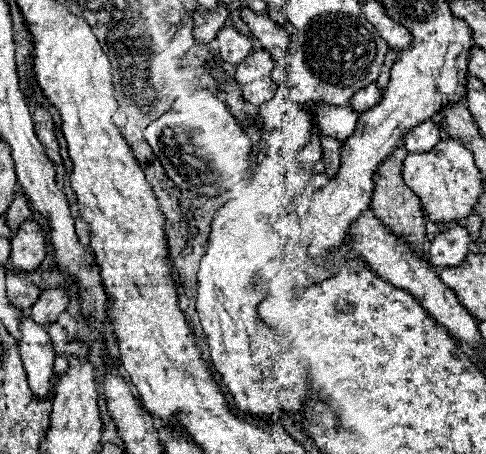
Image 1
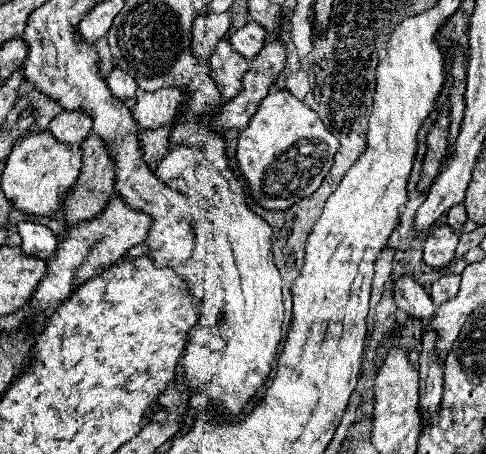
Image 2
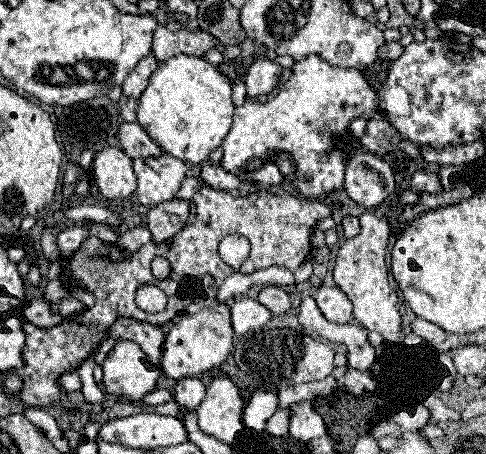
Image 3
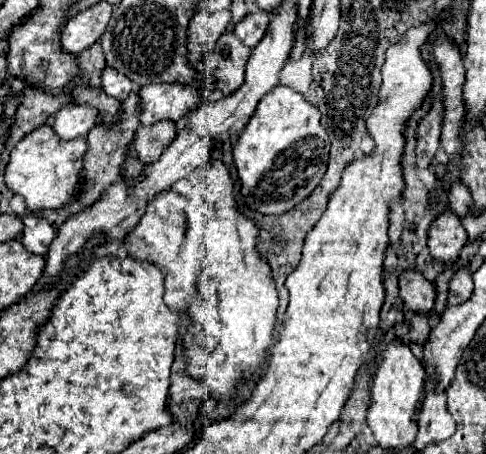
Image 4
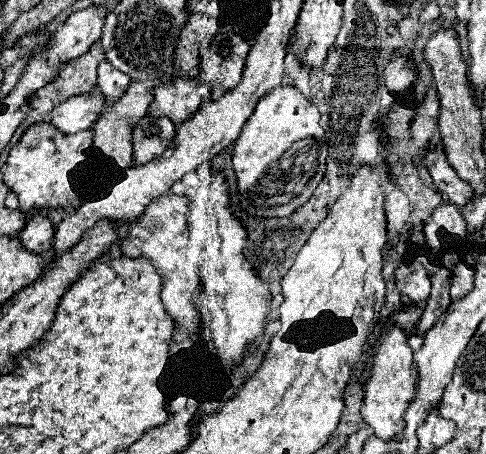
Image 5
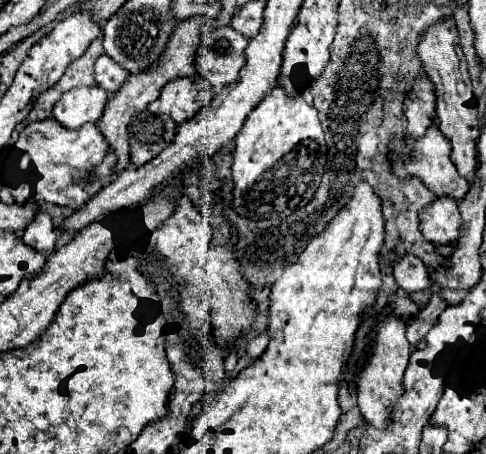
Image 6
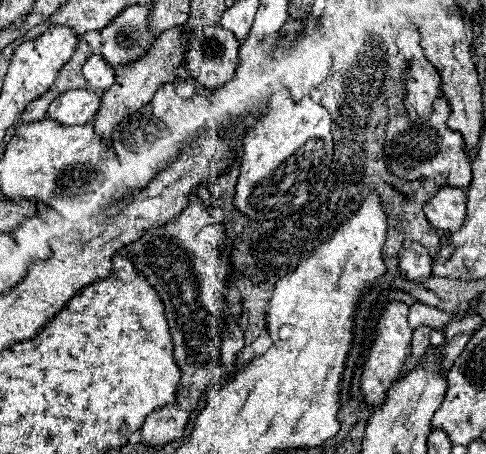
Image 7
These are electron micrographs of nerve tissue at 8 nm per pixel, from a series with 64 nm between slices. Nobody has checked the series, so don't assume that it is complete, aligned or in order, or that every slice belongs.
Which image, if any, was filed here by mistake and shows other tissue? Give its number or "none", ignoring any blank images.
3

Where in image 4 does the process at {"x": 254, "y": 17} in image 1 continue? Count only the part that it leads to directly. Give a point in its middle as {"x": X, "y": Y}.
{"x": 205, "y": 29}

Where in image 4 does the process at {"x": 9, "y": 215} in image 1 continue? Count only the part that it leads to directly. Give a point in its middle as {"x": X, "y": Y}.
{"x": 461, "y": 200}

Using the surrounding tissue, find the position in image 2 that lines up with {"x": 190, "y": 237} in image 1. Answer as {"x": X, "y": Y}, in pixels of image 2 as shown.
{"x": 292, "y": 246}

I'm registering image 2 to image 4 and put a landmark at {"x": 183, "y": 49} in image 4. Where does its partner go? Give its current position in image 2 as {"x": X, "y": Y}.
{"x": 181, "y": 50}

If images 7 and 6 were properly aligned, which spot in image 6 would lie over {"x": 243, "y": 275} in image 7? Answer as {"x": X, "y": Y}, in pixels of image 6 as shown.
{"x": 235, "y": 280}

